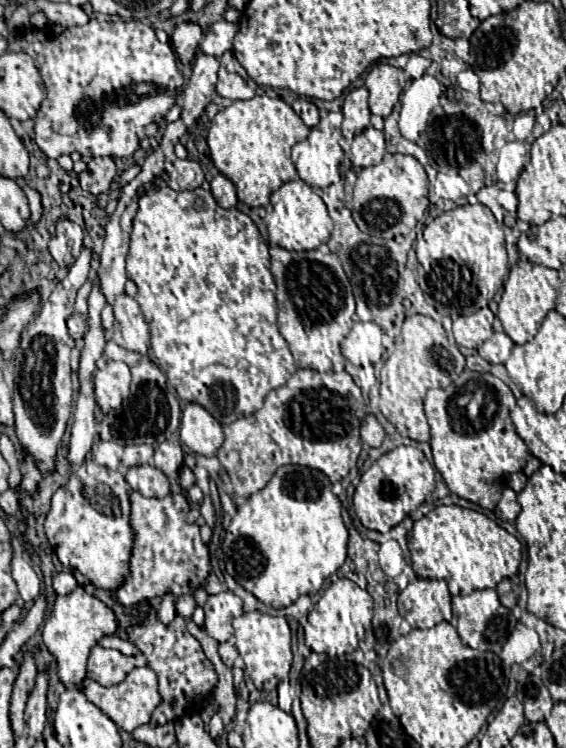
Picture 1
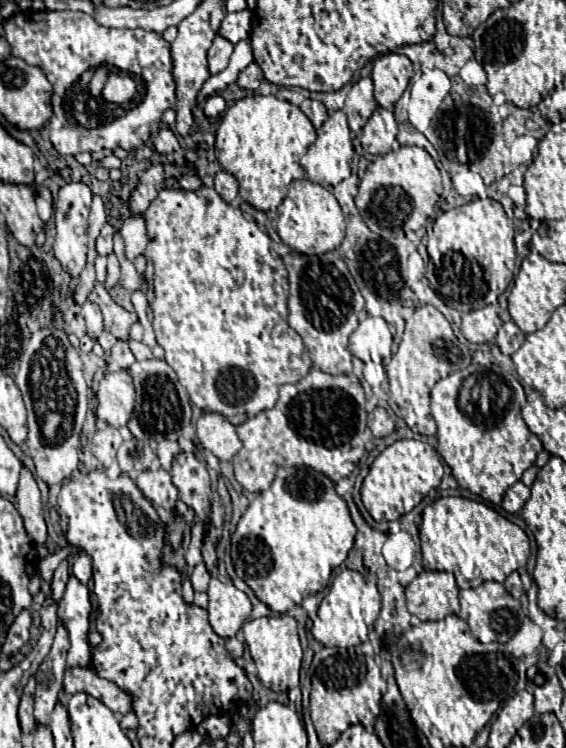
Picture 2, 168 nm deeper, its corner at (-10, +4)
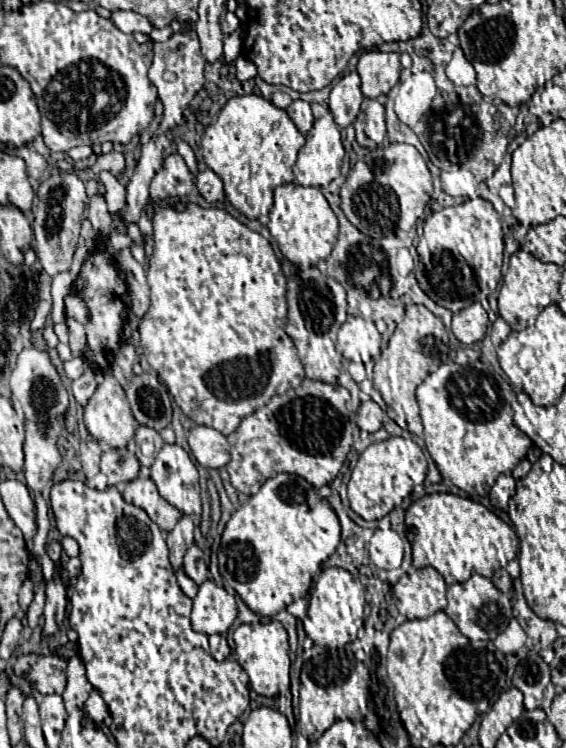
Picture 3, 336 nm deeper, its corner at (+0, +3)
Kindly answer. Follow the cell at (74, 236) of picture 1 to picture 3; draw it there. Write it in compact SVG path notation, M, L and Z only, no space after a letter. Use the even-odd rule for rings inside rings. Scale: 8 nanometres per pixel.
M54 170L38 188L38 208L34 214L32 230L36 236L36 256L46 270L46 274L56 276L58 272L66 272L72 266L72 256L76 250L76 242L80 236L80 216L86 212L86 190L82 180L76 174L68 174L62 170Z

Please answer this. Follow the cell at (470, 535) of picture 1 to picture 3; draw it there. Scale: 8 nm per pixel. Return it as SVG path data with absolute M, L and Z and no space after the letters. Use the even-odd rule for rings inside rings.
M426 494L416 500L406 510L406 536L412 544L414 568L436 568L447 585L466 582L472 574L492 578L504 562L514 560L518 554L518 536L512 526L480 502L454 494ZM500 540L510 540L510 548Z

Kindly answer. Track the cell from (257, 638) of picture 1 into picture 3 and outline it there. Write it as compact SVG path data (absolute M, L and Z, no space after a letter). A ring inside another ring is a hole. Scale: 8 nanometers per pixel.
M278 620L258 622L258 624L242 624L234 630L236 656L238 664L246 670L250 678L250 688L265 697L276 697L290 690L290 646L288 634Z

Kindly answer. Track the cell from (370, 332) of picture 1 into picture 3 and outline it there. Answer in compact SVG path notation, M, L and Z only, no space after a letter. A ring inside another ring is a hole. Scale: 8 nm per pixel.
M348 316L338 332L336 350L344 358L352 362L362 362L370 370L380 358L380 332L376 330L372 320Z

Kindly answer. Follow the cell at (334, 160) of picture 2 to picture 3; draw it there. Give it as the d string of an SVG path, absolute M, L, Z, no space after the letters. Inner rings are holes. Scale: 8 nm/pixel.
M324 114L320 120L314 122L312 130L306 134L306 144L300 148L298 152L298 160L294 162L294 176L296 176L296 182L300 186L312 186L312 188L322 188L324 184L330 184L332 180L338 180L340 176L345 177L341 174L342 158L344 158L344 146L342 146L342 138L340 138L340 128L338 124L334 122L332 114Z

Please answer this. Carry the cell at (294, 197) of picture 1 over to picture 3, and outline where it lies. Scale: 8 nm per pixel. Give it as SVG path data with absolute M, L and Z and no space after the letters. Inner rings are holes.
M290 182L278 186L274 192L274 206L270 210L268 230L278 242L278 248L284 256L294 266L306 268L330 256L338 238L338 220L320 190L304 188L296 182Z

